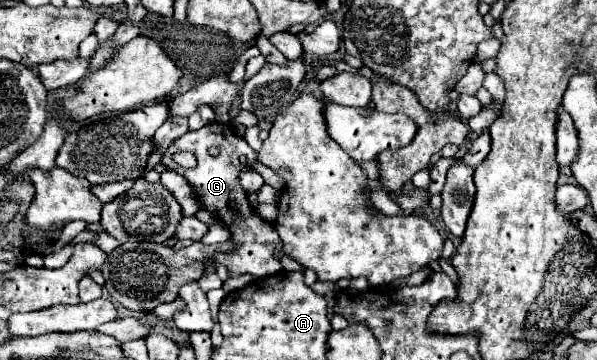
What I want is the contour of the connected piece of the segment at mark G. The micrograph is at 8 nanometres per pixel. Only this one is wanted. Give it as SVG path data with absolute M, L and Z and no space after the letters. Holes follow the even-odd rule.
M222 122L206 124L200 130L186 132L164 152L164 158L162 158L162 164L166 166L166 170L172 170L188 180L202 210L212 212L220 222L230 222L230 234L232 234L230 242L234 248L230 250L230 254L216 254L216 262L224 264L228 268L230 276L252 274L254 278L266 278L266 276L274 276L274 274L282 272L282 264L278 258L282 254L280 236L276 234L276 228L270 222L262 220L258 216L258 212L254 208L250 208L248 194L244 192L240 178L238 178L240 172L252 170L252 164L256 164L256 162L258 162L258 154L248 146L248 142L242 136L238 136L230 124L222 124ZM210 146L216 146L220 150L220 156L216 156L216 158L210 156L210 152L208 152ZM178 150L192 152L198 158L198 166L190 168L190 170L176 166L172 162L172 154ZM242 154L248 158L248 164L240 162Z

